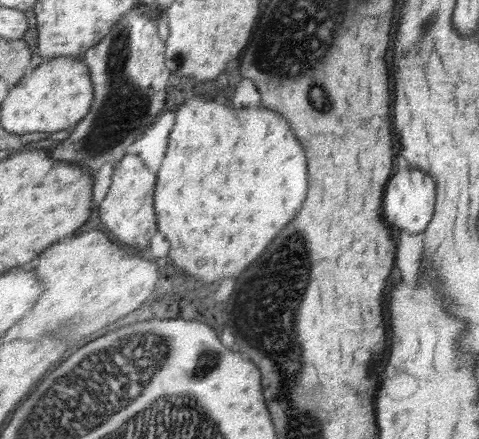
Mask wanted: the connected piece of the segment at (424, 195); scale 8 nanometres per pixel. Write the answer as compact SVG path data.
M401 165L396 176L392 178L387 188L386 201L384 202L384 214L390 225L396 228L396 232L404 234L422 234L430 224L435 212L435 200L438 184L432 179L432 175L423 171L414 170L412 167Z

